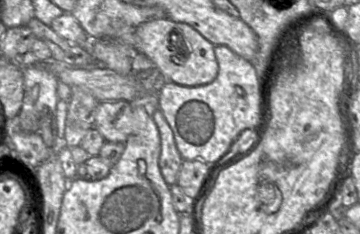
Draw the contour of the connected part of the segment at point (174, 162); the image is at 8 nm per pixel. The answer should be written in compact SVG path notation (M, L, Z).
M152 108L152 118L160 135L159 168L165 182L171 186L177 184L183 159L177 149L173 131L159 108Z

